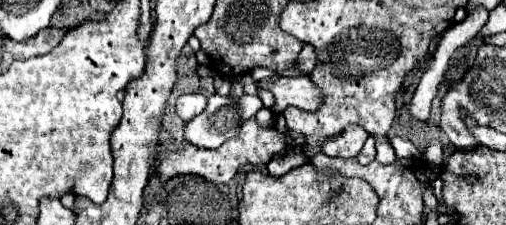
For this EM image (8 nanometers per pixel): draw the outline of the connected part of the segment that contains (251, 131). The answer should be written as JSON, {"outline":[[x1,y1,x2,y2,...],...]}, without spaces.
{"outline":[[252,117,252,119,244,121,244,125,240,127,240,133,234,139,222,143,214,151,200,149,194,145,184,145,182,149,168,153,166,159,160,163,160,173,162,173,162,181,168,181,170,177,180,175,180,173,192,173,192,175,200,175,212,183,228,183,236,175,238,167,242,167,246,163,252,163,252,165,268,163,274,153,284,153,284,151,286,151,286,137,278,129,260,127,256,123,256,117]]}

